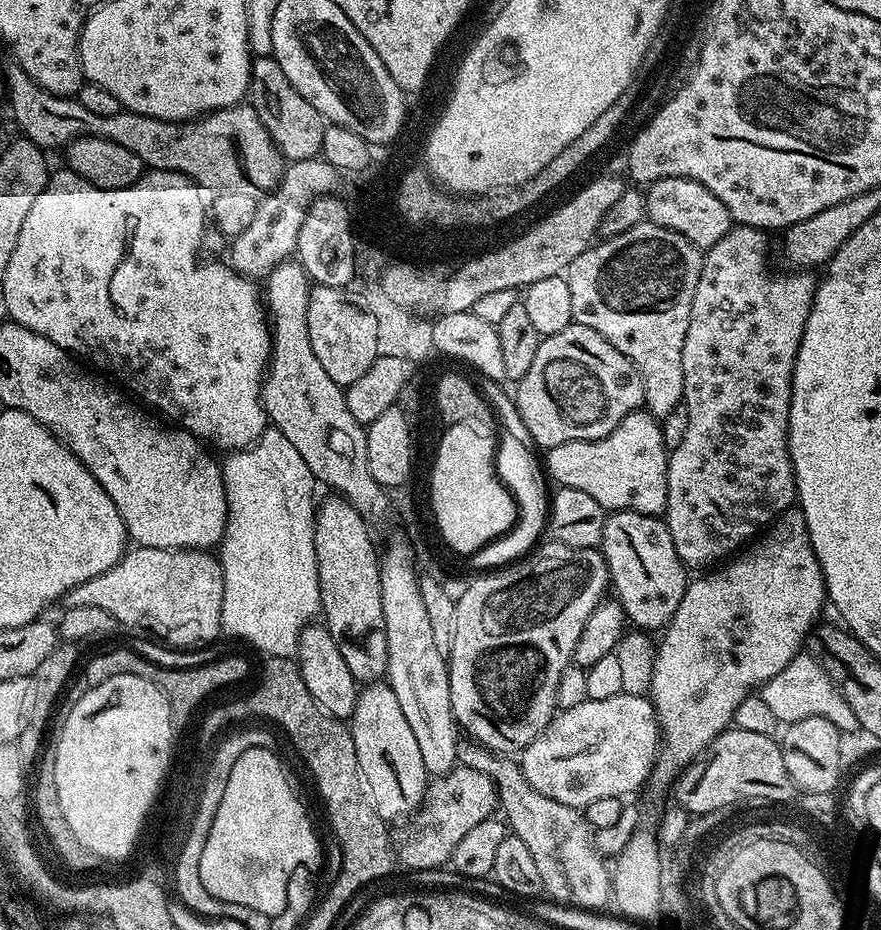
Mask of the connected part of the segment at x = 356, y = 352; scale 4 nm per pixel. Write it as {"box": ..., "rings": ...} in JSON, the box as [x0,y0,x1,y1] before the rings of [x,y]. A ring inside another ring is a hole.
{"box":[306,284,377,386],"rings":[[[316,284],[309,291],[306,330],[310,330],[310,347],[314,349],[318,362],[322,362],[322,370],[326,370],[336,384],[347,386],[358,382],[358,378],[362,378],[362,374],[366,374],[376,361],[377,323],[373,316],[361,312],[350,298],[343,296],[344,288],[339,288],[336,293],[331,293],[330,288]]]}

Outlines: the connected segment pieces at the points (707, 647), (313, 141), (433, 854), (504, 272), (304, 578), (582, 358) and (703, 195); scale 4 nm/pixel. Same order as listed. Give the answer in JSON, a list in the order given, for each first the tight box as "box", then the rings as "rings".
[{"box":[646,506,826,792],"rings":[[[793,506],[780,513],[771,524],[767,525],[766,531],[759,539],[747,550],[741,551],[735,558],[721,563],[715,570],[708,570],[703,574],[697,575],[700,577],[698,577],[697,580],[695,577],[695,579],[689,583],[688,589],[684,592],[682,602],[678,602],[678,610],[674,614],[674,618],[663,629],[662,635],[664,635],[664,637],[661,638],[660,644],[658,640],[658,643],[655,645],[650,699],[652,701],[652,708],[656,711],[656,720],[660,723],[660,751],[656,753],[656,760],[652,765],[652,771],[648,775],[646,784],[649,789],[652,787],[656,792],[664,792],[667,788],[669,791],[669,789],[675,785],[676,777],[680,775],[684,767],[694,760],[696,755],[698,755],[719,732],[725,731],[725,729],[733,723],[735,711],[738,710],[739,704],[748,696],[753,695],[754,690],[763,689],[768,680],[774,678],[774,674],[786,670],[788,663],[790,663],[795,656],[801,655],[802,649],[805,647],[808,639],[808,633],[816,627],[818,621],[821,619],[820,611],[823,610],[824,604],[826,608],[824,575],[820,569],[818,558],[814,554],[814,546],[810,542],[810,534],[806,530],[806,518],[802,514],[800,507]]]},{"box":[247,56,326,161],"rings":[[[257,56],[253,59],[247,99],[285,161],[315,160],[320,156],[326,121],[306,98],[302,98],[302,94],[298,94],[298,90],[294,90],[294,86],[290,86],[290,78],[286,78],[275,56]]]},{"box":[398,766,497,872],"rings":[[[455,766],[443,776],[437,776],[428,785],[428,793],[411,821],[412,829],[398,840],[398,860],[408,868],[424,872],[427,868],[440,868],[451,861],[454,846],[462,842],[469,830],[478,822],[489,819],[497,811],[496,783],[479,770]]]},{"box":[442,176,626,312],"rings":[[[606,176],[590,179],[583,187],[581,192],[574,193],[545,220],[532,224],[528,228],[529,236],[524,236],[512,247],[496,252],[496,255],[484,256],[476,263],[468,264],[464,272],[446,285],[446,294],[442,299],[443,311],[470,312],[475,309],[478,298],[486,298],[486,294],[494,294],[498,290],[523,290],[542,278],[567,273],[570,262],[574,262],[574,258],[578,258],[578,254],[585,252],[593,243],[606,210],[610,210],[610,206],[614,206],[614,202],[618,202],[626,190],[623,179],[609,179]]]},{"box":[218,427,321,657],"rings":[[[265,427],[260,439],[249,448],[233,451],[222,460],[224,489],[228,503],[228,521],[224,538],[218,545],[218,559],[224,571],[222,618],[225,633],[253,644],[265,657],[296,656],[302,630],[321,615],[318,558],[314,550],[314,530],[318,507],[318,481],[302,454],[282,434],[282,430]]]},{"box":[515,322,644,450],"rings":[[[575,322],[568,324],[566,330],[558,330],[558,334],[541,339],[538,354],[534,354],[534,363],[515,388],[516,412],[528,431],[527,439],[533,445],[541,444],[544,450],[571,440],[600,440],[610,434],[626,414],[637,411],[644,403],[642,378],[630,358],[610,346],[602,334]]]},{"box":[646,178,734,250],"rings":[[[662,178],[647,185],[646,206],[646,216],[651,223],[682,234],[701,250],[712,248],[714,242],[718,242],[718,238],[725,236],[734,226],[730,210],[726,210],[722,198],[716,198],[710,190],[706,190],[706,186],[690,178]]]}]

